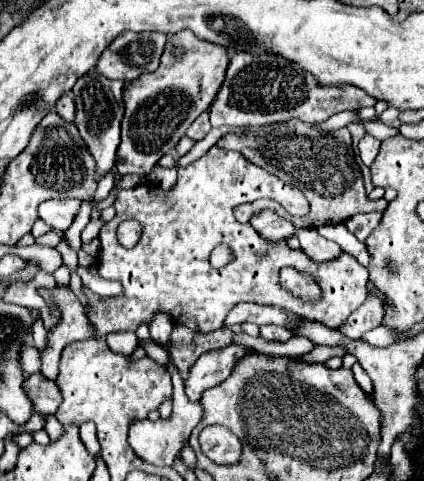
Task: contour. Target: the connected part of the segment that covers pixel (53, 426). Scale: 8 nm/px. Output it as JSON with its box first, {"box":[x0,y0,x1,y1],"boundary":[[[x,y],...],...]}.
{"box":[43,415,61,439],"boundary":[[[43,415],[43,419],[45,419],[43,429],[47,431],[47,435],[49,435],[51,439],[57,439],[57,437],[61,435],[61,423],[59,423],[53,415]]]}

